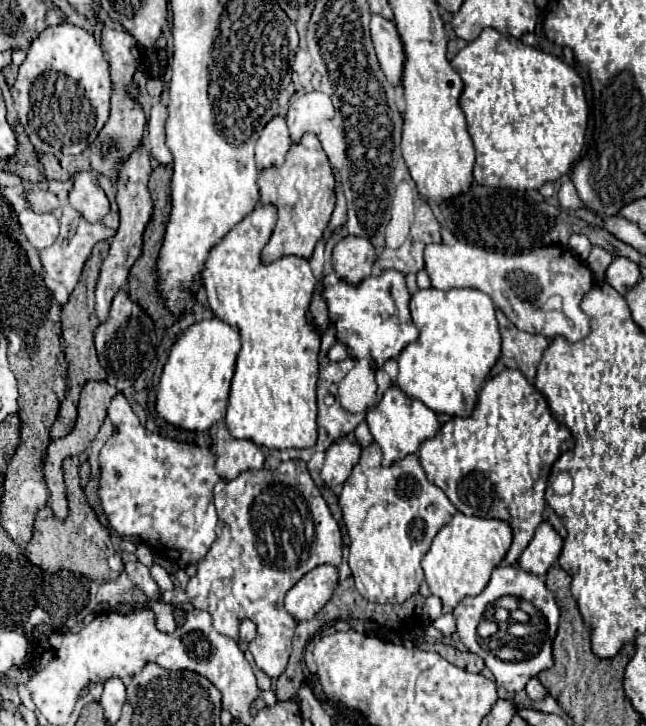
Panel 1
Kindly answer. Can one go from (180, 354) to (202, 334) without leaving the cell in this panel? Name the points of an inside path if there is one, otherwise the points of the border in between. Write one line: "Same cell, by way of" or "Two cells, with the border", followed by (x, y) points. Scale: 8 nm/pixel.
Same cell, by way of (197, 344)

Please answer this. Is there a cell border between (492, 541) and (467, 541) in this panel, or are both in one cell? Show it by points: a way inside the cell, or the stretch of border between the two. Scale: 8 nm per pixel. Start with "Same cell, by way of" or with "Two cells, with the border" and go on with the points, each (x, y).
Same cell, by way of (477, 549)

